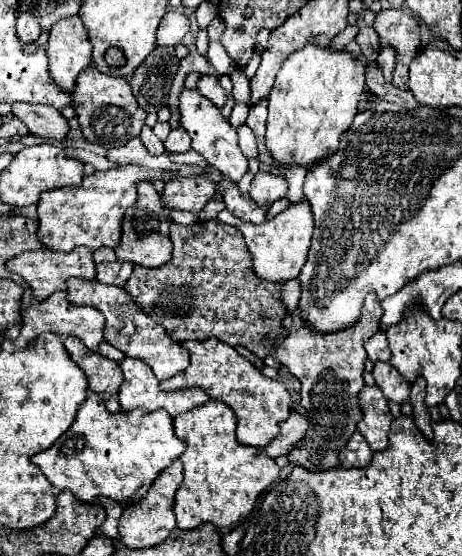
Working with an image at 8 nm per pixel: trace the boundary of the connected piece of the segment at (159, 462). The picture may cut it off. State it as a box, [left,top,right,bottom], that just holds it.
[31,392,183,504]

